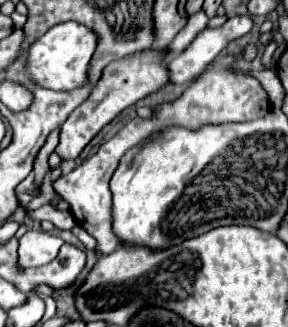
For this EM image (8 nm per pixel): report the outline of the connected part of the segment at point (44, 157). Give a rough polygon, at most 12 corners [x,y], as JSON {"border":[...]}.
{"border":[[58,131],[48,137],[33,165],[34,183],[43,183],[49,170],[48,155],[58,145]]}

